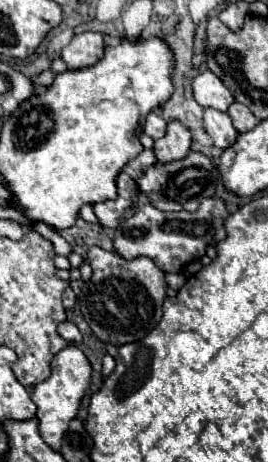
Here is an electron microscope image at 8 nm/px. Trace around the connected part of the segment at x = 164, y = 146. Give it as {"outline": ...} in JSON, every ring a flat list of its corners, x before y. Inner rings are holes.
{"outline":[[171,121,167,125,167,133,163,139,155,141,155,155,159,163,171,163,171,161,179,161,189,153,191,147,191,131,187,131,187,127,183,127,179,121]]}

